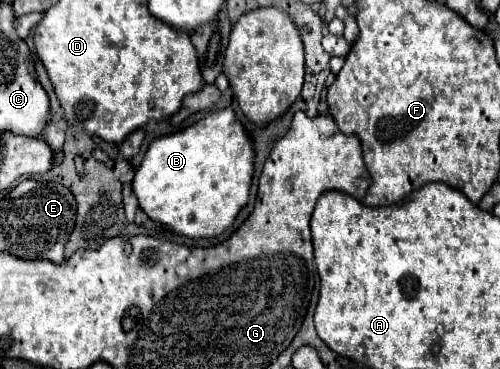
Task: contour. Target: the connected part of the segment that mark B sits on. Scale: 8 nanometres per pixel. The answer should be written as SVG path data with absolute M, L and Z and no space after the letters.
M230 108L218 110L202 118L200 122L168 134L154 138L148 152L134 174L132 190L138 198L138 206L148 218L164 224L168 230L188 236L188 238L212 238L222 234L236 218L240 208L248 202L250 182L254 172L254 150L246 136L242 124L236 120Z

